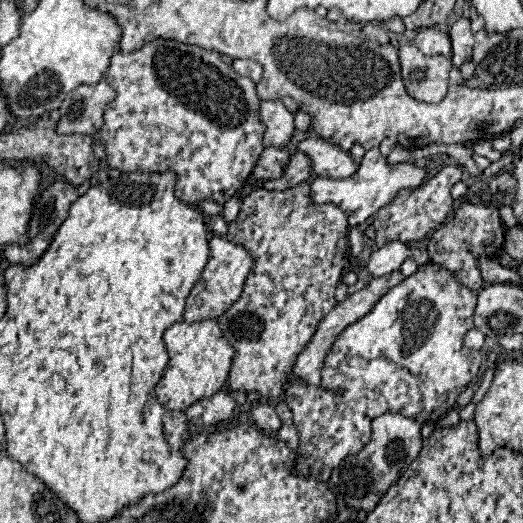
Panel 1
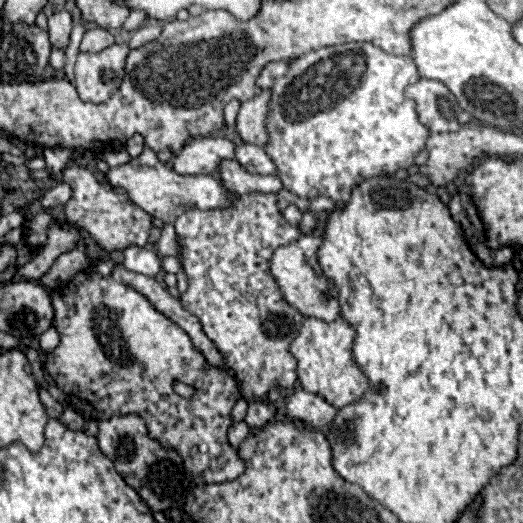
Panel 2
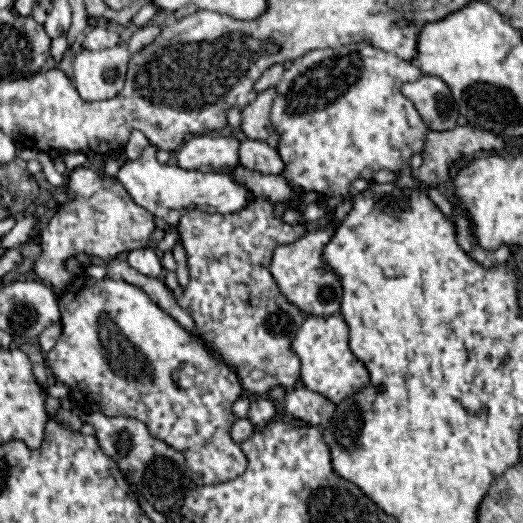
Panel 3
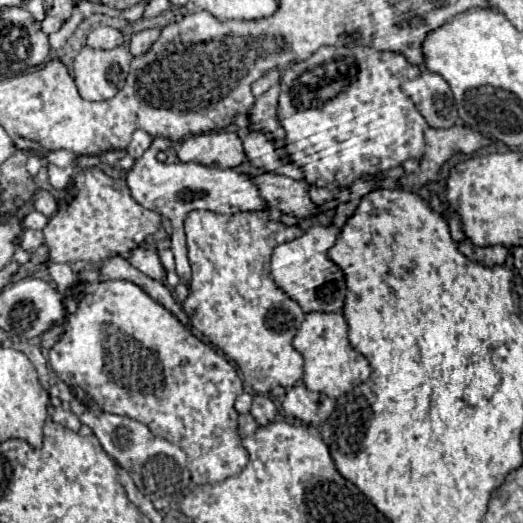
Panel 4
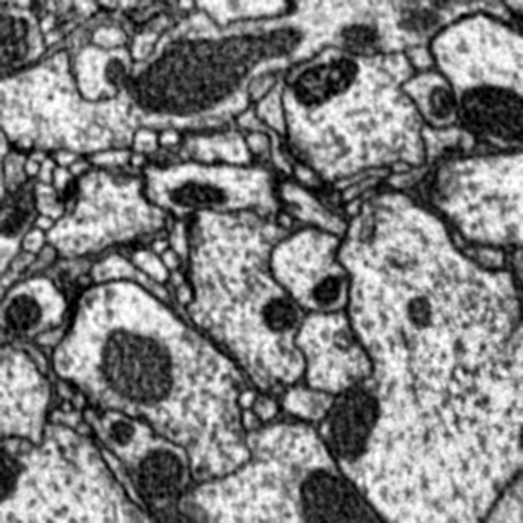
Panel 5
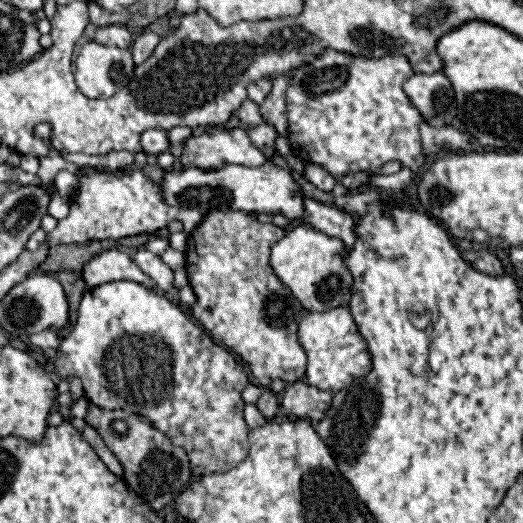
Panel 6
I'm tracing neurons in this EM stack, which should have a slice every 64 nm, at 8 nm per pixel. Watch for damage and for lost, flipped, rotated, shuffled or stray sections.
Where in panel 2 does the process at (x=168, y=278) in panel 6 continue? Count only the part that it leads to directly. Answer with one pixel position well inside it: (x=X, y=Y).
(x=140, y=260)

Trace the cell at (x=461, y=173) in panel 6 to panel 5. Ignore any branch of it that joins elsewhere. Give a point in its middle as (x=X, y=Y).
(x=522, y=198)

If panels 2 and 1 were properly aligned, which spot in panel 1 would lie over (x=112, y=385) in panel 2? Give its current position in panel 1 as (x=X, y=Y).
(x=410, y=385)

